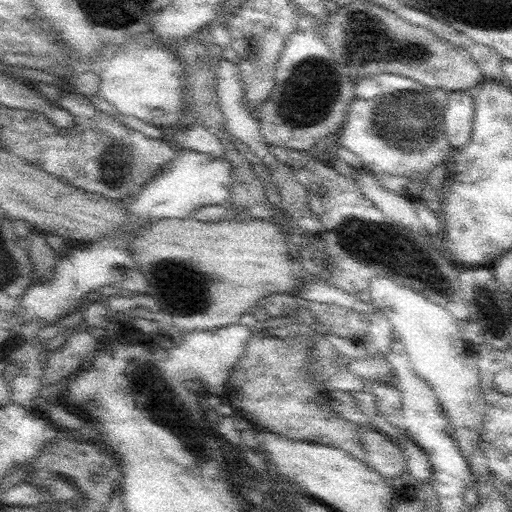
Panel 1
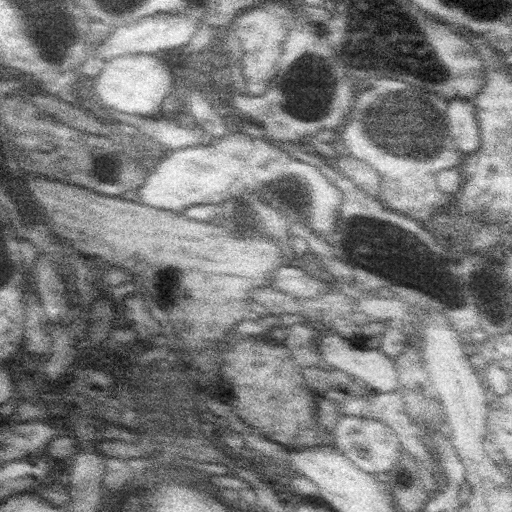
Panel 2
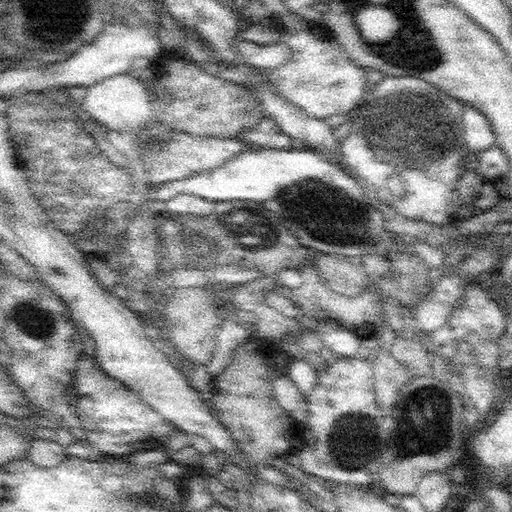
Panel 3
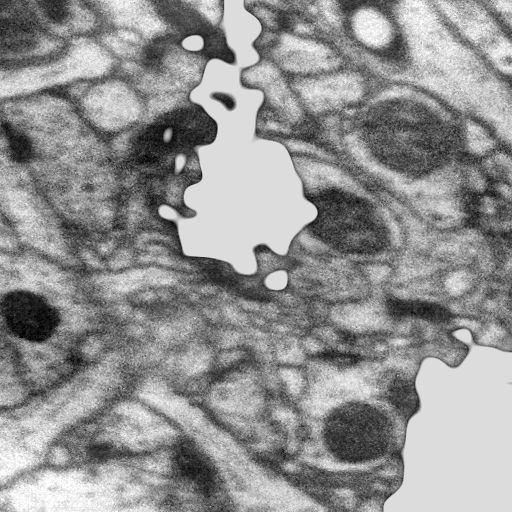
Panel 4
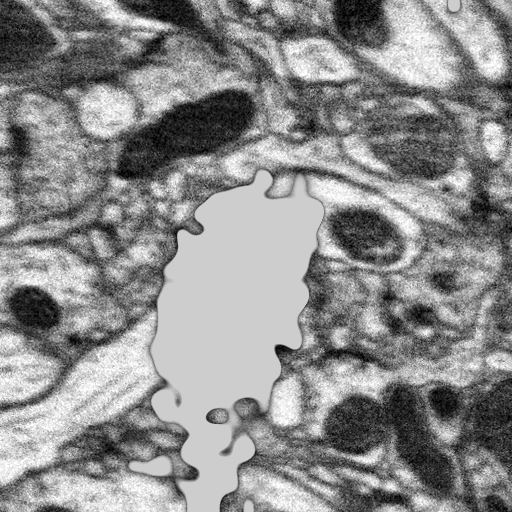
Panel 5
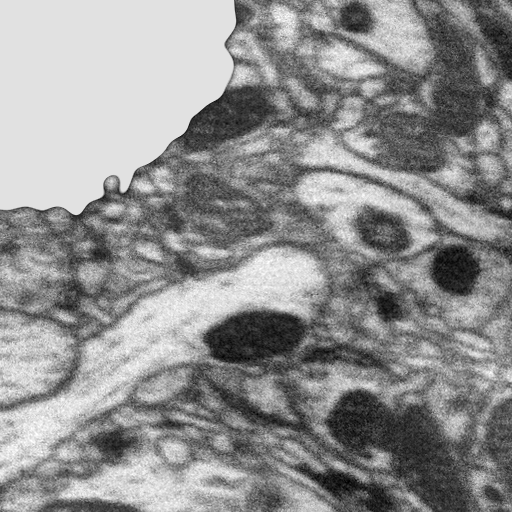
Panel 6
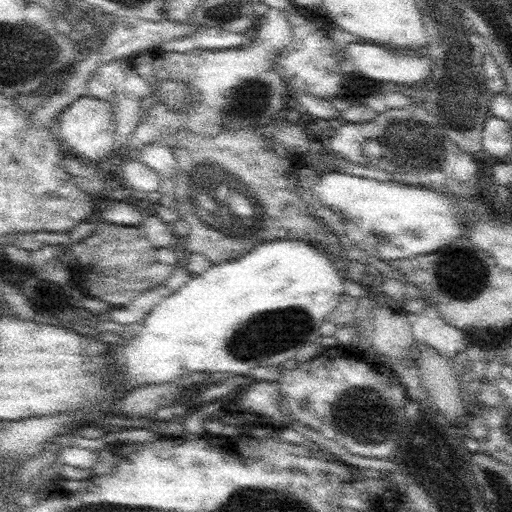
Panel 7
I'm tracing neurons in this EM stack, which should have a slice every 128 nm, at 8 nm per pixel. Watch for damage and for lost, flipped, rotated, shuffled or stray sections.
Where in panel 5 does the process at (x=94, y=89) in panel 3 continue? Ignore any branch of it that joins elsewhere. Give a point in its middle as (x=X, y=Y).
(x=108, y=110)

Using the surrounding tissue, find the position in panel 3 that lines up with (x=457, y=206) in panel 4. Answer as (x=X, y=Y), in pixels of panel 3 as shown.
(x=454, y=204)

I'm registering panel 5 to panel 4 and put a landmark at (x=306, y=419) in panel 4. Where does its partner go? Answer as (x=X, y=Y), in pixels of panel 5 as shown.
(x=312, y=419)

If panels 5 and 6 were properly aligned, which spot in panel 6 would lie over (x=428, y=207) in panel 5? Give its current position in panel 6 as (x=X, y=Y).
(x=423, y=198)

